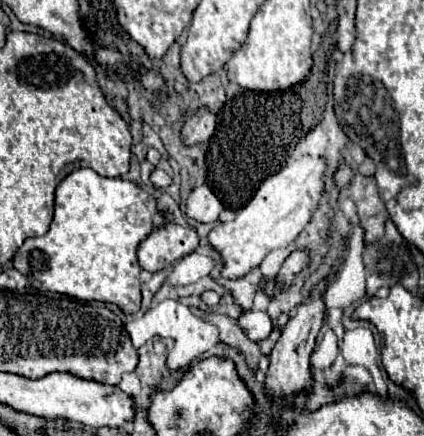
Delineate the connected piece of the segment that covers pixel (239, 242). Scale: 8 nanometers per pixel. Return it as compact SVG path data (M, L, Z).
M301 157L289 161L277 175L271 175L255 193L255 197L239 211L237 219L219 223L209 233L209 243L223 255L223 275L239 279L257 267L267 253L293 243L301 229L309 223L313 209L323 195L323 173L325 161L321 157Z

